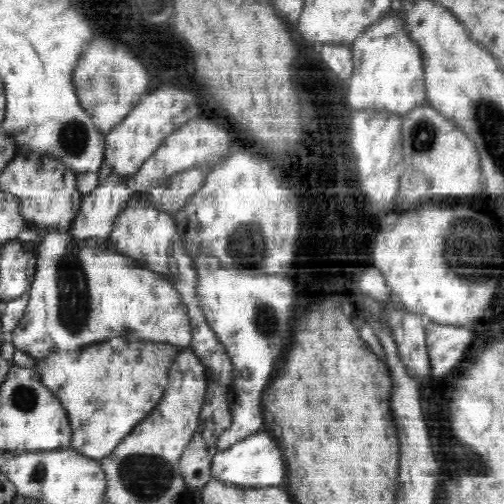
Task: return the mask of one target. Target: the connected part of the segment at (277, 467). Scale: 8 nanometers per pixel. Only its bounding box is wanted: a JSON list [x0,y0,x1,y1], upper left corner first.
[211,431,286,489]

